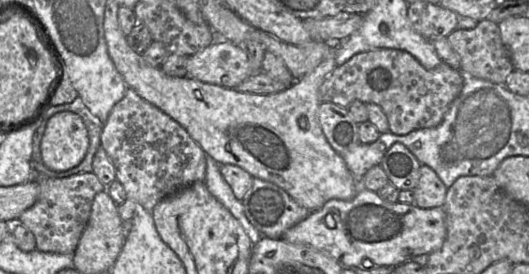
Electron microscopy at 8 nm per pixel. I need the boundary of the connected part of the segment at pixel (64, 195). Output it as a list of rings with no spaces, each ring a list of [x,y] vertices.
[[[93,172],[64,178],[34,174],[32,179],[39,186],[38,199],[20,215],[17,222],[34,234],[37,250],[47,253],[73,254],[88,223],[94,197],[103,191],[105,186]]]

